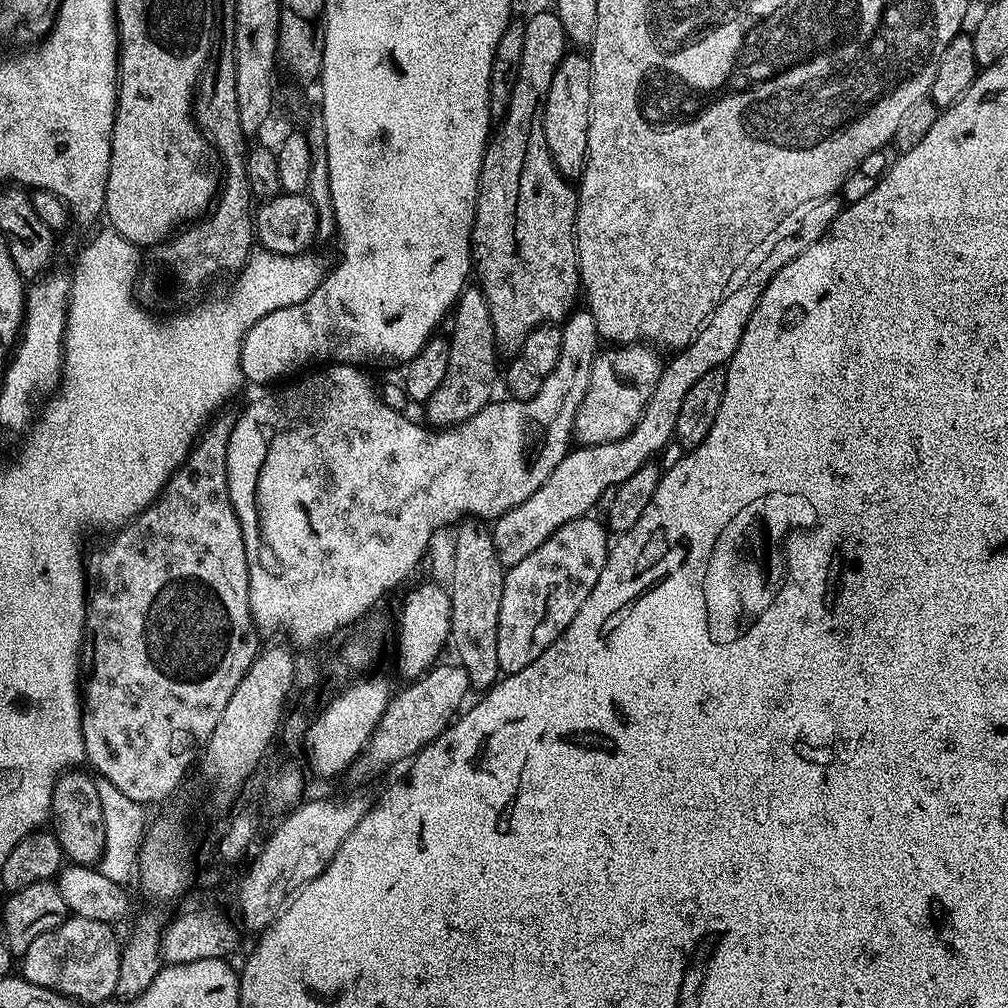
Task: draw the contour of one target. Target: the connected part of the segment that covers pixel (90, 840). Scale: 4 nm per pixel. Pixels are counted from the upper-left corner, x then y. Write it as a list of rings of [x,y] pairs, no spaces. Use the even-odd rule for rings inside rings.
[[[69,770],[56,780],[52,795],[50,828],[55,832],[65,857],[74,864],[99,865],[106,846],[106,822],[102,810],[102,798],[98,798],[98,786],[91,771]]]

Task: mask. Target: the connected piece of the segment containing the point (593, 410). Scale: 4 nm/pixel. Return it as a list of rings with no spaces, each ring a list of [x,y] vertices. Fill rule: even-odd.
[[[647,343],[626,344],[623,346],[612,346],[607,350],[601,351],[592,364],[590,370],[590,386],[586,386],[586,398],[582,398],[582,406],[578,406],[572,431],[575,439],[581,445],[605,444],[626,438],[634,430],[634,426],[642,418],[650,398],[654,394],[654,386],[662,374],[665,361],[660,360],[661,353],[655,347]]]

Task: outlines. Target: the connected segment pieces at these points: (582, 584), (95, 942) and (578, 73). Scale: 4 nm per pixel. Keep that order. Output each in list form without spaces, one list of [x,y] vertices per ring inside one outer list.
[[[586,515],[574,522],[566,522],[558,530],[554,530],[554,534],[550,534],[550,538],[546,538],[546,542],[542,542],[542,546],[534,550],[534,554],[522,558],[522,562],[505,571],[497,626],[498,666],[501,673],[526,670],[530,662],[540,657],[568,629],[574,614],[578,614],[582,602],[586,602],[590,590],[594,590],[598,574],[602,574],[606,566],[610,532],[600,520],[598,522],[592,519],[591,515]]]
[[[69,915],[68,919],[62,922],[62,926],[38,934],[38,938],[34,938],[34,942],[30,942],[30,946],[24,951],[22,957],[24,979],[43,988],[61,992],[63,996],[70,996],[73,1000],[79,1000],[84,1006],[88,1006],[88,1004],[103,1005],[104,1001],[111,1000],[116,996],[118,986],[118,966],[120,965],[122,944],[119,939],[116,941],[114,929],[112,924],[100,922],[94,918]]]
[[[572,50],[556,67],[544,107],[546,146],[556,169],[569,182],[579,181],[588,161],[588,127],[592,113],[592,61],[583,51]]]

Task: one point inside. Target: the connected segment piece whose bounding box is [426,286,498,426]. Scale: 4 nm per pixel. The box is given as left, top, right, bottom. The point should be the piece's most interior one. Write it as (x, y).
(472, 347)

